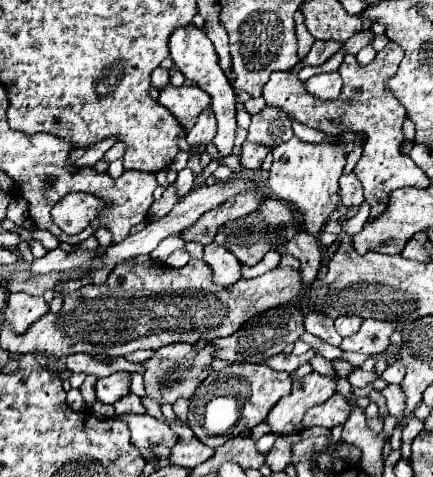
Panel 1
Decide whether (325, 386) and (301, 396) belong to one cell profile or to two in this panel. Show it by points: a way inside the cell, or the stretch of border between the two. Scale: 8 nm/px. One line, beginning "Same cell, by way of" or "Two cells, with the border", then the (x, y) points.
Same cell, by way of (318, 397)

